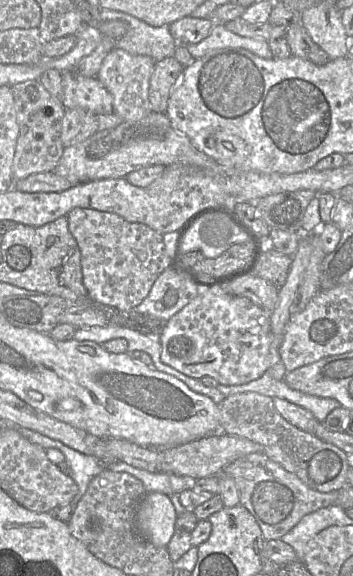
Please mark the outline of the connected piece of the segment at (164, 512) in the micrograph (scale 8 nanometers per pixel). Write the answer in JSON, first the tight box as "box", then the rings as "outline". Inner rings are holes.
{"box":[135,492,176,547],"outline":[[[159,492],[147,493],[135,516],[135,530],[154,546],[166,547],[175,532],[176,517],[170,496]]]}

